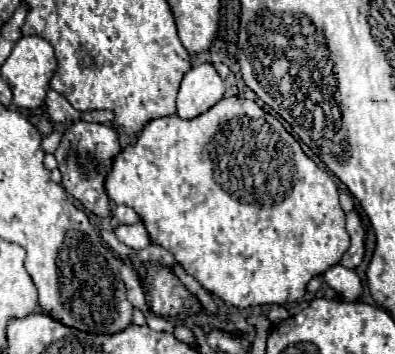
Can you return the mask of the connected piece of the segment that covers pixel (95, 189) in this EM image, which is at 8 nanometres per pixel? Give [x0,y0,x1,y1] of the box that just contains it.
[54,120,120,218]

